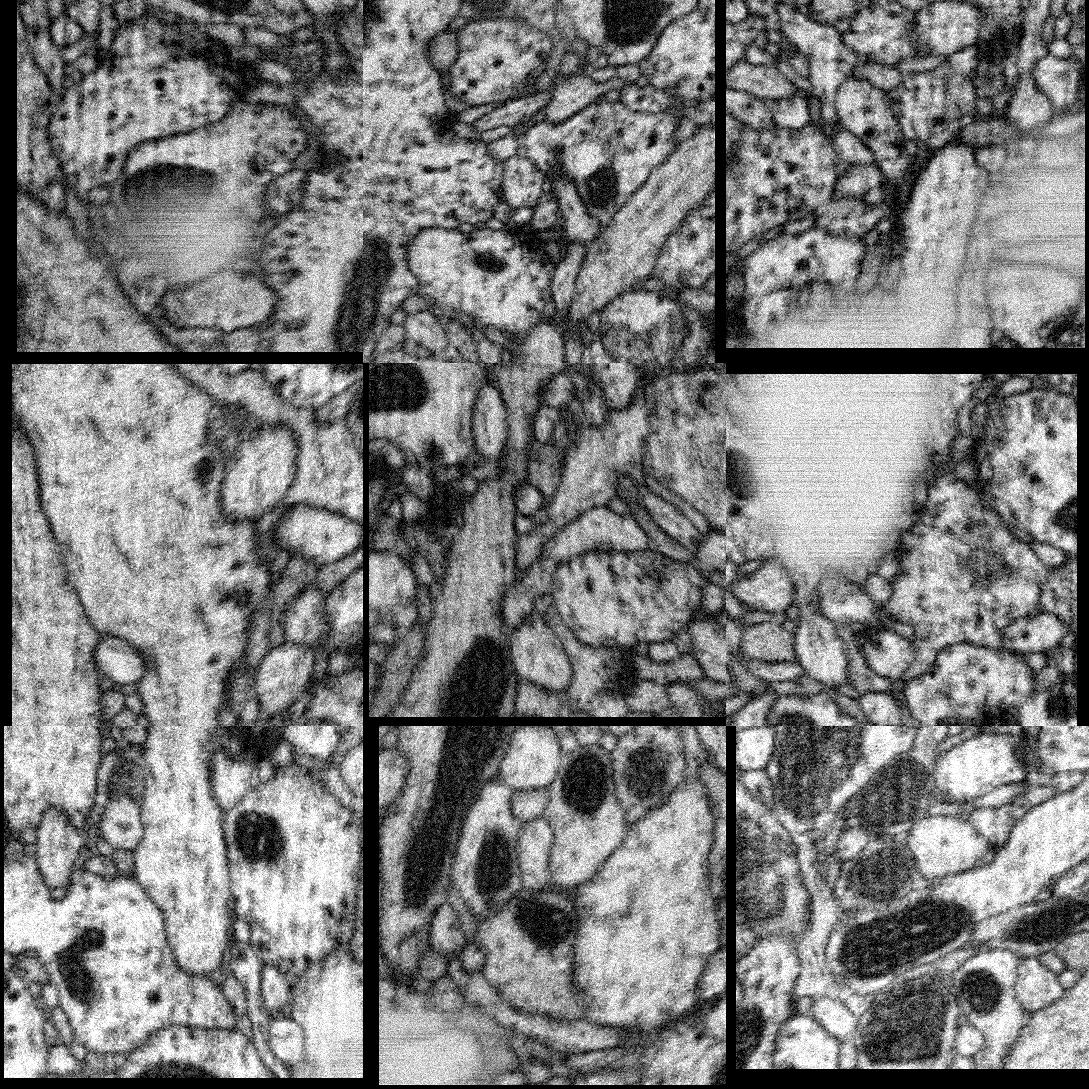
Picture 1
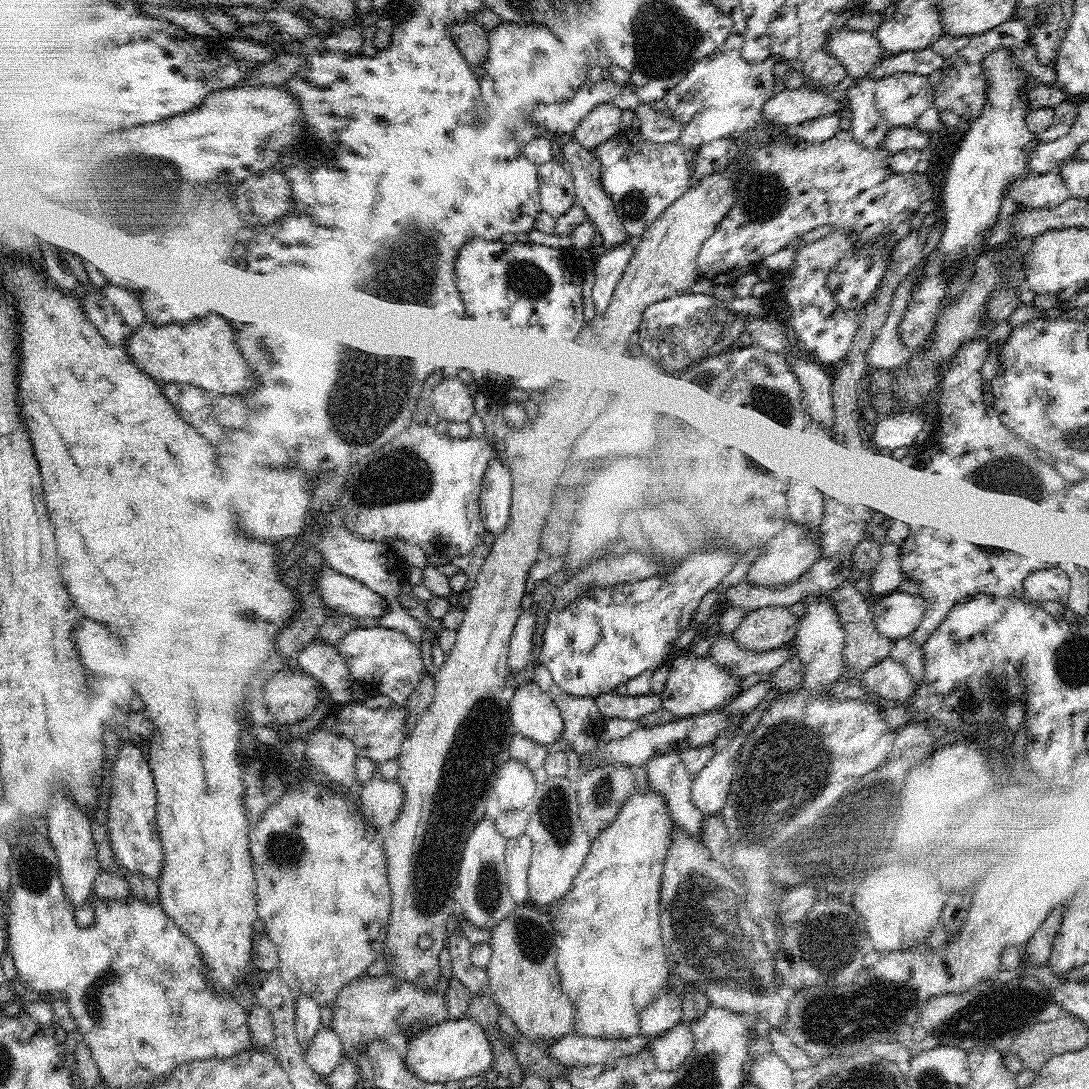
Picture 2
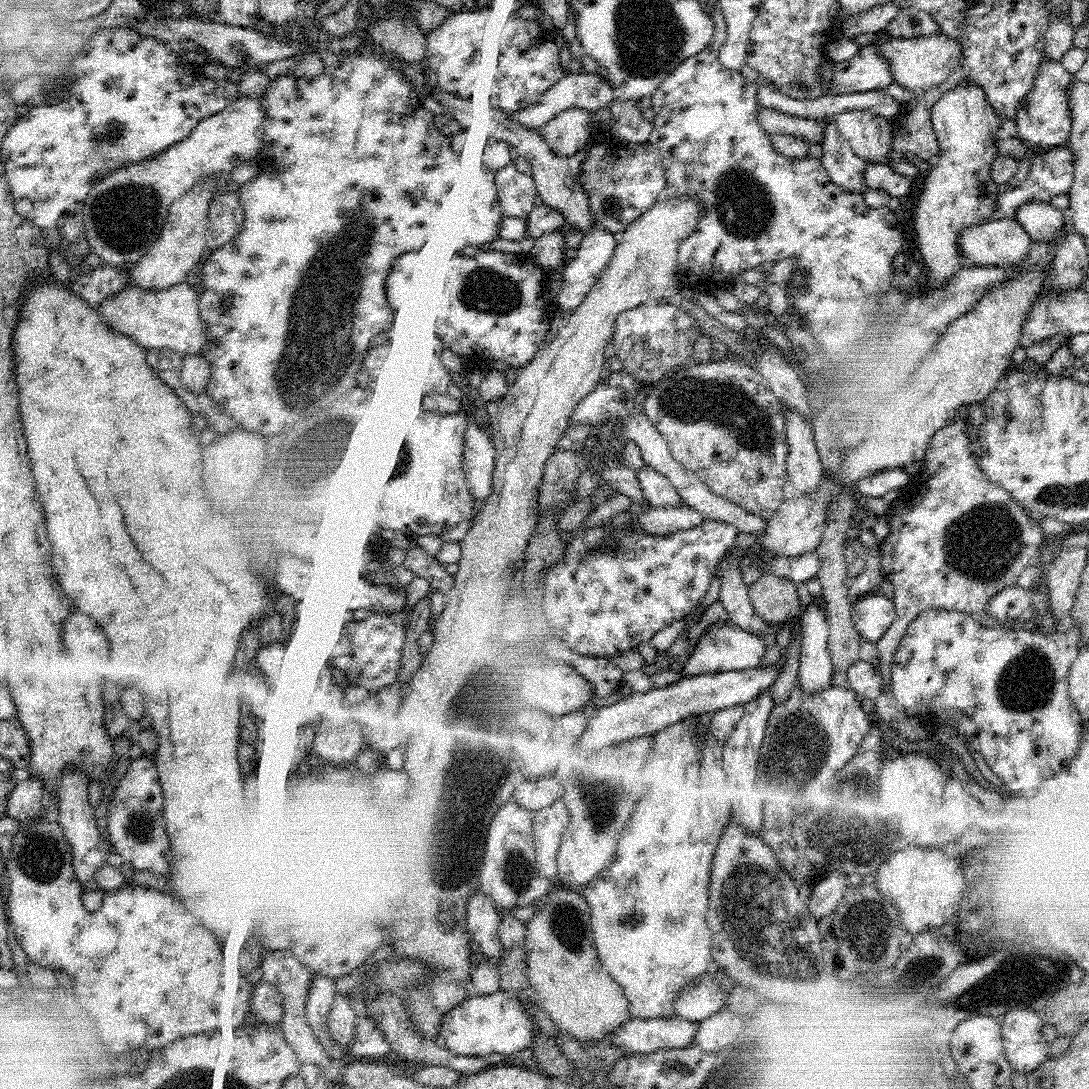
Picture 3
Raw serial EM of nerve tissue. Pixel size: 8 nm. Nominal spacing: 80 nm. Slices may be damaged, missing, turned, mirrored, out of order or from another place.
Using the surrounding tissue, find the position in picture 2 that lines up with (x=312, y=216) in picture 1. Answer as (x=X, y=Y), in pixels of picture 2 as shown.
(x=309, y=223)

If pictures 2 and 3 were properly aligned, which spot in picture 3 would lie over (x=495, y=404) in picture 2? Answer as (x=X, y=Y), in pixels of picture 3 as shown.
(x=474, y=380)

